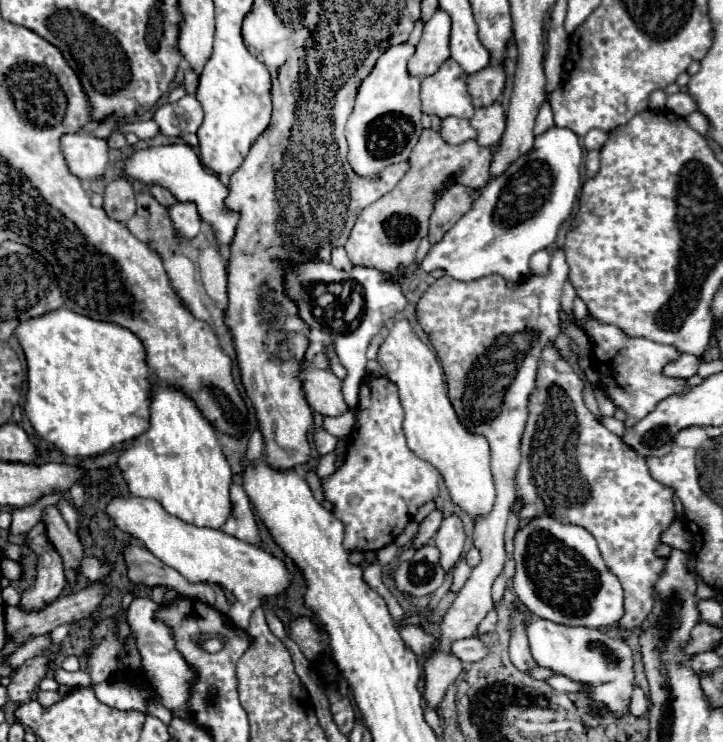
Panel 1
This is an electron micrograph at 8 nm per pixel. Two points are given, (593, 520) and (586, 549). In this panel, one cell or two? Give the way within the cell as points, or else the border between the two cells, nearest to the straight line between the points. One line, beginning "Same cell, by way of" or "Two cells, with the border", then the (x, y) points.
Two cells, with the border (554, 516), (554, 518), (558, 518), (562, 522), (577, 524), (590, 532), (596, 539), (597, 547), (600, 549), (600, 554), (606, 566), (616, 576)

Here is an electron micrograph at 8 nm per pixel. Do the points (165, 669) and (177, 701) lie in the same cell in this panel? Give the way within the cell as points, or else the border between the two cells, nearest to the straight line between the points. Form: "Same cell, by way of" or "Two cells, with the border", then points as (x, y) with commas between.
Same cell, by way of (171, 685)

